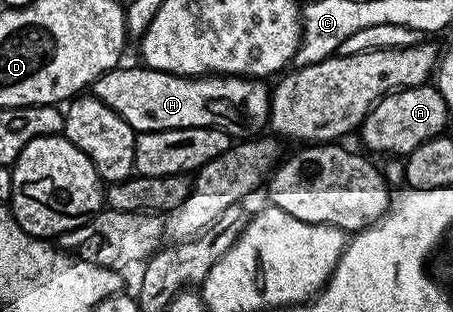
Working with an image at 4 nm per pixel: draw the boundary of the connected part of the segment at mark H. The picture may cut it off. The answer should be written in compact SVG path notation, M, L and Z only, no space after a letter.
M120 64L91 83L89 90L94 98L113 108L113 112L117 112L117 116L121 116L125 124L141 134L173 128L217 128L230 134L232 139L247 140L258 135L262 131L259 129L262 126L264 129L271 117L271 90L267 85L266 81L258 78L239 78L235 74L208 74L198 78L186 78L180 74L150 70L142 64Z

